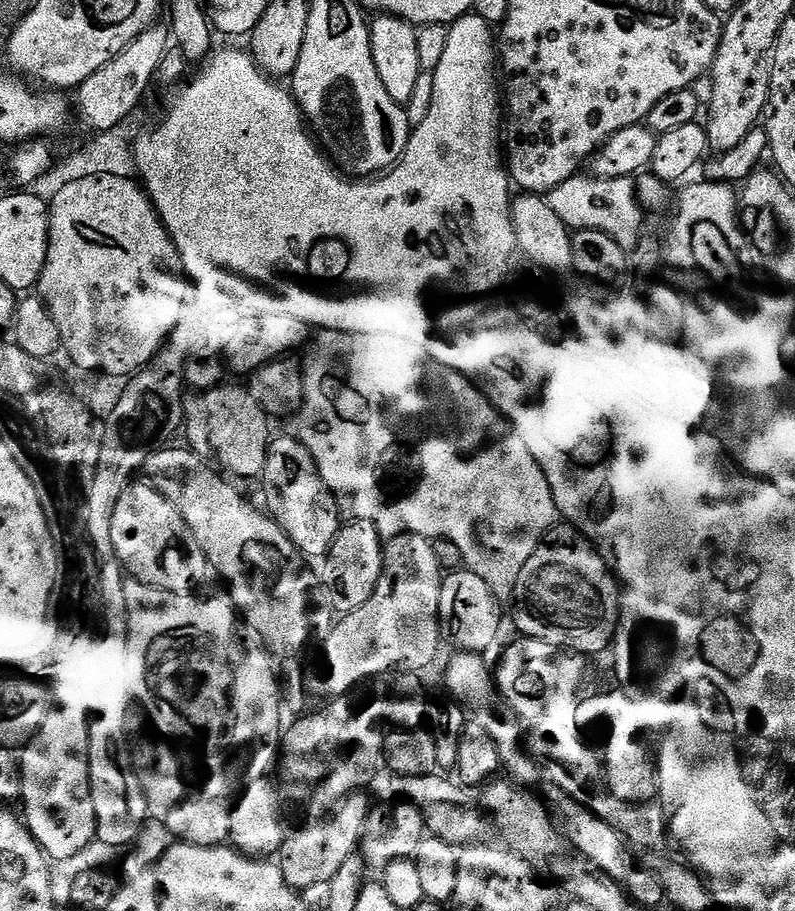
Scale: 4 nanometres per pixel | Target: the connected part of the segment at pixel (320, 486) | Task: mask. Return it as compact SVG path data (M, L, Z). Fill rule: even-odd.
M295 435L280 436L271 441L266 454L266 466L262 483L264 483L264 500L267 511L276 525L294 542L301 556L323 558L327 556L330 546L334 546L334 538L340 532L342 513L336 505L336 496L322 482L322 474L318 474L318 466L302 446Z

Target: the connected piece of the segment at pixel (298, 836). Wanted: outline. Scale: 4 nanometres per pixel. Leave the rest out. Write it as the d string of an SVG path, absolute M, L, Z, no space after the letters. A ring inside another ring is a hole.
M353 794L340 801L338 807L331 813L330 818L312 822L309 828L300 828L296 833L289 835L283 842L278 853L282 878L291 888L305 890L327 886L342 870L346 860L357 855L361 847L366 822L370 811L370 803L364 794Z

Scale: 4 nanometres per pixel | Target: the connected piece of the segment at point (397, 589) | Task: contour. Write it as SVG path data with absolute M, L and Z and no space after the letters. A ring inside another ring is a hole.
M407 532L385 543L384 569L370 602L358 606L358 610L343 613L340 621L333 623L323 637L325 668L320 688L328 698L355 693L364 686L359 684L387 672L420 674L416 672L435 662L442 645L440 595L443 581L434 546L425 536Z

